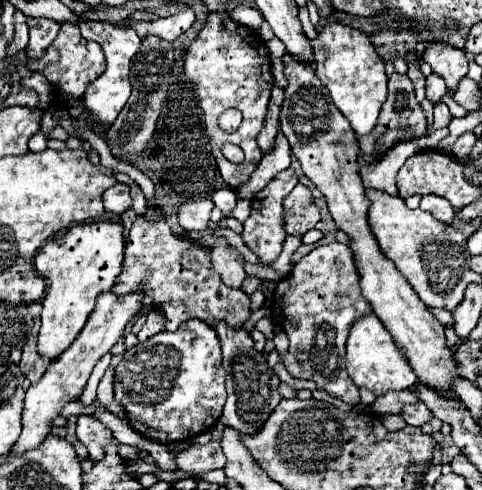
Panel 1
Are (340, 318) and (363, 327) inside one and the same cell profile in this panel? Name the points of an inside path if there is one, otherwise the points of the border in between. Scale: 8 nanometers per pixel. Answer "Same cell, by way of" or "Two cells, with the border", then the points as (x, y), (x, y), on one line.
Two cells, with the border (359, 389), (350, 376), (348, 376), (346, 370), (346, 342), (354, 322), (362, 316), (373, 313)

